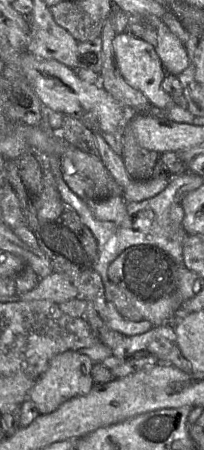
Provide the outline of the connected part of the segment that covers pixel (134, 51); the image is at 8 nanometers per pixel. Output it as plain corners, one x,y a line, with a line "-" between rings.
122,32
114,38
113,49
119,71
127,84
142,92
150,104
159,109
175,104
162,88
167,73
153,45

